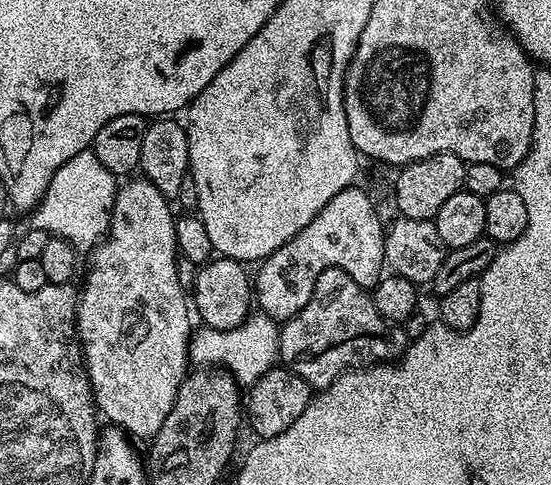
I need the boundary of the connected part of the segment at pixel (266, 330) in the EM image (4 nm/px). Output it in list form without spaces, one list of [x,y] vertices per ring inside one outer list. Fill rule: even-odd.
[[[261,311],[253,312],[233,330],[197,328],[188,342],[188,355],[193,366],[223,367],[241,387],[252,386],[266,370],[273,368],[277,364],[279,351],[280,330],[277,322]]]

